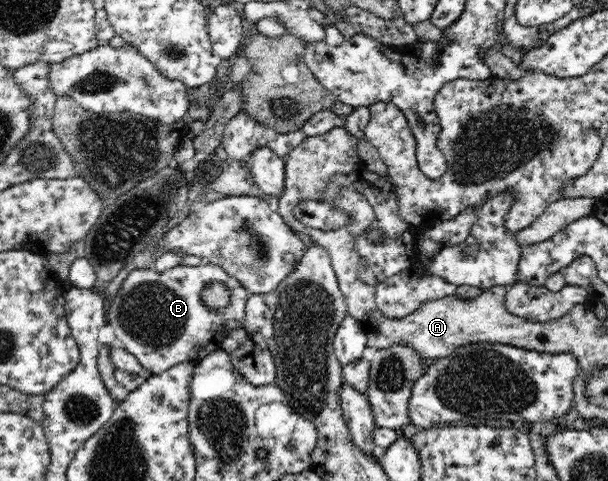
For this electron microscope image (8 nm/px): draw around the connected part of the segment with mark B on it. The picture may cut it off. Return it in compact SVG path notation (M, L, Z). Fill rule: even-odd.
M210 262L200 266L175 266L163 272L153 269L133 270L124 280L107 311L107 321L114 328L116 339L124 343L125 350L138 359L145 369L157 375L180 362L197 362L214 353L231 330L242 327L248 298L248 292L236 278L230 276L221 266ZM212 284L224 284L231 291L231 302L224 311L210 311L202 305L202 290Z

